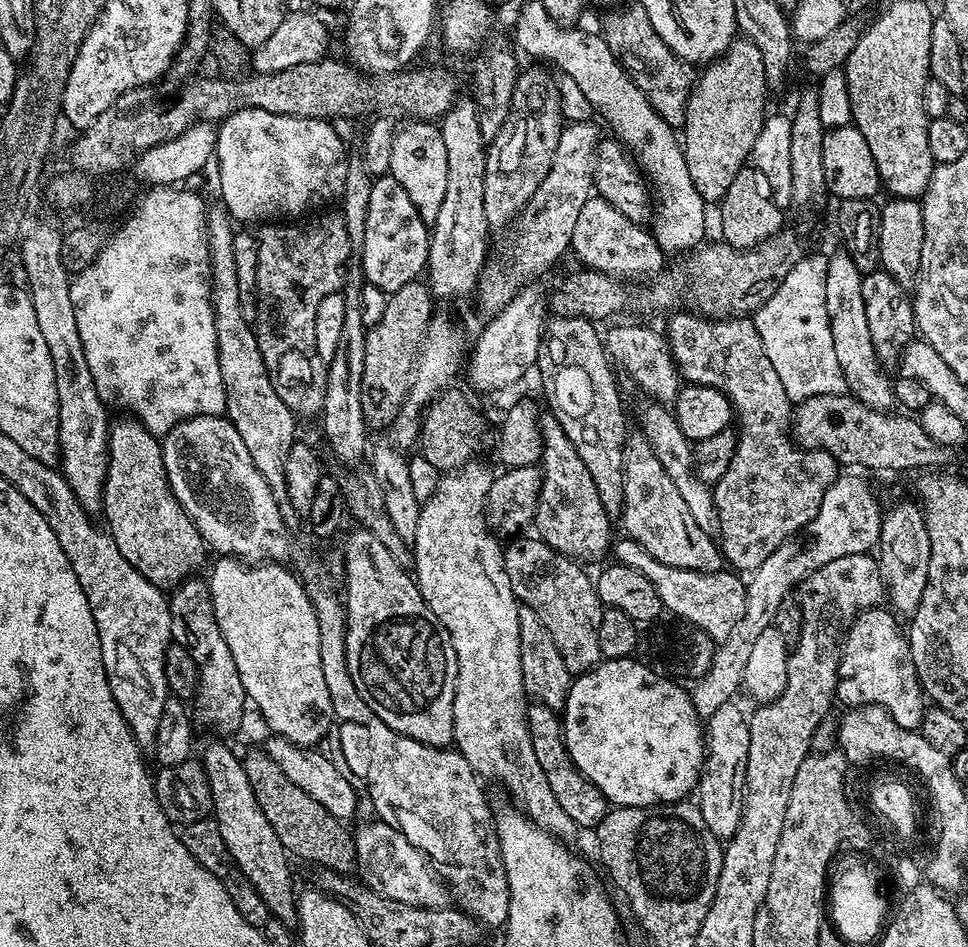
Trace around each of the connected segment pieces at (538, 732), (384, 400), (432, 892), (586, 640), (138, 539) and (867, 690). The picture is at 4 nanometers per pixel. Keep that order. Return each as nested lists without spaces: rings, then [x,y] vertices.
[[[535,702],[528,705],[528,730],[530,743],[534,746],[534,755],[542,766],[542,774],[546,774],[546,782],[550,782],[550,790],[554,798],[558,798],[558,806],[570,814],[570,818],[576,823],[577,829],[594,830],[606,818],[610,810],[607,798],[583,774],[574,766],[574,762],[568,757],[568,751],[564,745],[564,725],[557,709]]]
[[[411,280],[402,290],[391,293],[386,302],[386,314],[382,322],[364,333],[366,358],[362,370],[362,414],[373,429],[391,425],[412,385],[412,373],[416,367],[416,356],[424,343],[424,331],[432,321],[434,295],[427,283]]]
[[[375,822],[355,829],[356,866],[358,879],[370,890],[390,898],[394,902],[406,902],[406,906],[419,908],[446,908],[450,904],[450,889],[440,879],[437,869],[427,856],[409,842],[391,824]]]
[[[532,536],[525,540],[509,539],[504,548],[504,573],[510,580],[510,590],[514,590],[523,607],[538,614],[569,670],[573,674],[589,672],[602,660],[598,646],[599,623],[606,608],[596,593],[593,577],[588,577],[575,559],[555,552],[545,540]]]
[[[124,418],[108,429],[108,469],[104,483],[104,499],[102,501],[103,523],[118,546],[122,558],[130,562],[149,580],[155,588],[171,590],[177,588],[183,580],[189,579],[204,564],[206,545],[200,531],[194,526],[186,510],[178,502],[168,485],[168,475],[164,465],[164,450],[161,441],[150,434],[135,418]]]
[[[877,606],[867,608],[848,625],[840,649],[836,700],[848,704],[844,706],[874,704],[887,710],[898,726],[916,730],[926,711],[926,697],[914,670],[908,637],[895,619],[887,607]]]

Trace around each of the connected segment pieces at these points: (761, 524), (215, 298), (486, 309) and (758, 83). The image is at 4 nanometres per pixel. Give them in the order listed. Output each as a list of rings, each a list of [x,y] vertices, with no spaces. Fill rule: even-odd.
[[[682,310],[673,313],[669,319],[671,320],[668,324],[668,332],[666,331],[668,349],[672,351],[672,357],[676,363],[677,370],[680,371],[681,377],[690,384],[701,384],[702,386],[718,389],[722,394],[726,394],[728,401],[732,403],[734,420],[738,425],[736,449],[734,450],[734,458],[730,462],[730,470],[726,470],[726,474],[722,474],[722,478],[714,485],[712,497],[716,503],[718,518],[720,519],[718,540],[723,559],[727,563],[729,560],[733,564],[729,564],[733,569],[748,574],[760,568],[762,562],[766,562],[766,558],[770,558],[770,554],[774,554],[774,550],[785,547],[788,541],[784,540],[790,539],[789,541],[791,541],[793,537],[807,528],[809,522],[814,518],[814,514],[818,514],[818,506],[822,506],[822,498],[826,498],[826,490],[830,490],[830,486],[836,481],[838,465],[829,452],[823,452],[817,448],[801,448],[790,435],[790,421],[794,416],[794,404],[793,401],[789,400],[786,390],[782,386],[782,381],[778,378],[778,373],[774,371],[774,365],[770,363],[770,358],[766,358],[766,350],[762,346],[762,338],[758,338],[758,330],[756,329],[755,321],[751,317],[703,317]]]
[[[223,206],[209,207],[206,215],[208,249],[212,255],[212,313],[218,342],[218,370],[222,370],[222,386],[226,386],[226,418],[234,430],[238,430],[246,450],[250,450],[250,458],[254,466],[258,466],[258,474],[266,478],[266,486],[270,486],[274,498],[284,506],[288,502],[284,467],[286,454],[290,454],[292,445],[298,440],[297,417],[286,406],[286,402],[278,398],[278,390],[274,390],[274,382],[268,377],[253,325],[240,309],[242,282],[234,266],[234,221]]]
[[[569,123],[561,127],[558,150],[554,150],[554,162],[546,178],[542,178],[538,190],[534,190],[528,205],[516,217],[516,233],[512,241],[497,256],[489,255],[484,262],[474,291],[476,296],[480,295],[480,312],[484,318],[496,316],[516,297],[521,288],[539,281],[539,276],[558,263],[564,251],[567,253],[571,249],[578,214],[582,214],[582,206],[586,206],[586,202],[594,195],[592,173],[598,167],[598,155],[596,128],[593,124]]]
[[[747,38],[733,40],[728,51],[701,72],[704,73],[701,76],[699,73],[684,111],[682,147],[686,170],[690,170],[690,182],[698,190],[700,197],[705,202],[719,202],[726,190],[730,190],[730,182],[734,182],[734,178],[738,178],[740,171],[749,163],[752,147],[758,138],[758,130],[762,130],[766,119],[764,107],[768,104],[770,87],[766,74],[763,73],[761,51]]]

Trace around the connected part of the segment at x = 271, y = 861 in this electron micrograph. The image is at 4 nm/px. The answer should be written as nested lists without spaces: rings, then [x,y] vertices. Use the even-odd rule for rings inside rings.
[[[212,738],[209,741],[198,752],[198,759],[204,765],[212,795],[212,816],[218,830],[222,830],[222,842],[226,842],[226,850],[237,870],[262,898],[262,902],[266,902],[269,913],[277,916],[284,924],[295,925],[298,892],[292,889],[292,872],[288,869],[289,853],[285,852],[278,834],[274,834],[274,826],[266,822],[266,814],[262,814],[258,798],[254,798],[254,789],[250,787],[250,778],[246,778],[243,759],[239,755],[235,756],[224,745],[227,743],[223,739]]]

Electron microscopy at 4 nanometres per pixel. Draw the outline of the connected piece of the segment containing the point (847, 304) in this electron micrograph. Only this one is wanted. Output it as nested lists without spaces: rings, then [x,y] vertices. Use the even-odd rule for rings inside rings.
[[[837,250],[828,256],[826,266],[826,314],[830,318],[830,334],[834,334],[834,351],[838,353],[838,366],[842,366],[842,374],[846,378],[848,392],[858,402],[862,402],[871,408],[888,410],[893,407],[893,381],[882,370],[882,365],[876,351],[874,342],[870,338],[870,322],[866,322],[866,302],[862,302],[862,282],[865,273],[854,266],[854,258],[843,250]]]

